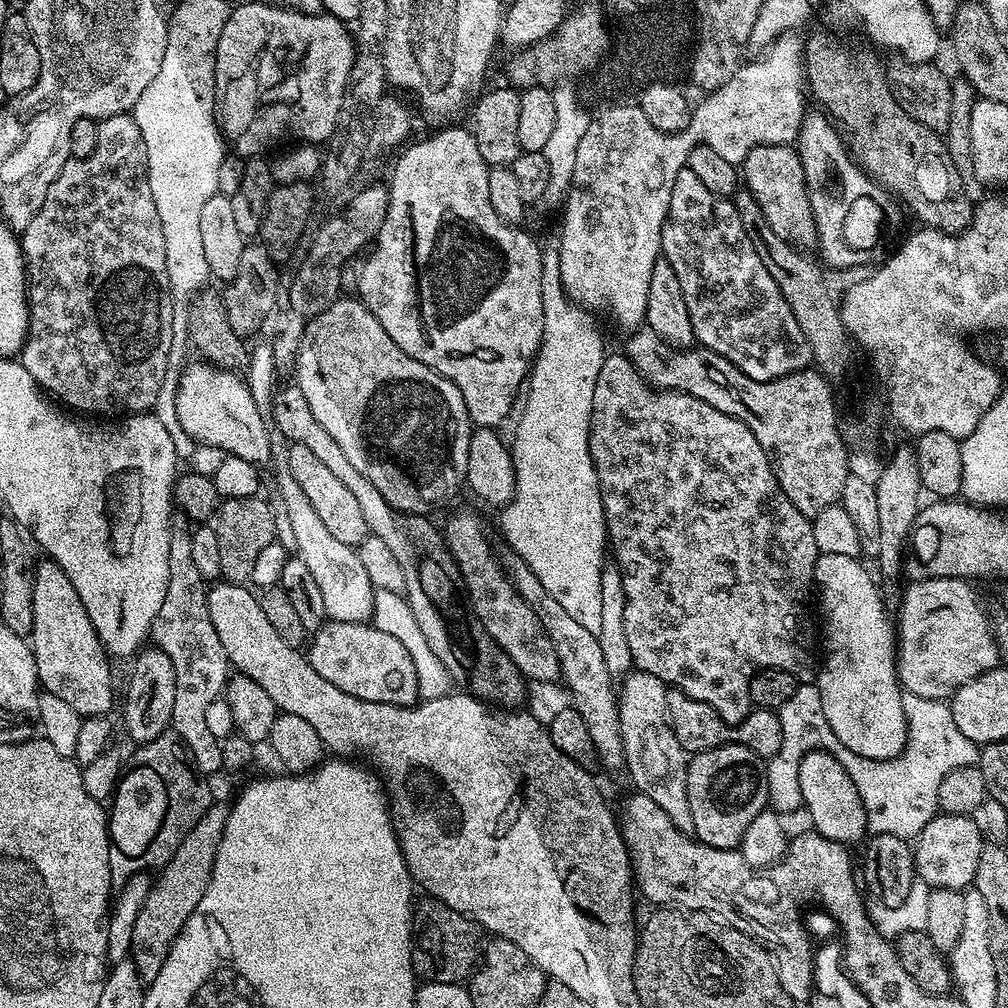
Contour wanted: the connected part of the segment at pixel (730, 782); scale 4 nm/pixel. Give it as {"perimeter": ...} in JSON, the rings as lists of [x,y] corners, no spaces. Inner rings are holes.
{"perimeter":[[[740,744],[695,753],[688,762],[688,797],[695,839],[715,848],[739,849],[750,822],[769,807],[765,765]]]}

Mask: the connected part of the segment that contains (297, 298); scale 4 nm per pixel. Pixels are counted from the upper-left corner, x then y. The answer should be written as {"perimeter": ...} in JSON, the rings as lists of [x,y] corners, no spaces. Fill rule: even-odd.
{"perimeter":[[[376,184],[373,188],[364,188],[337,216],[332,216],[316,232],[316,241],[308,248],[292,286],[287,287],[288,308],[292,316],[301,322],[307,322],[319,316],[336,303],[340,292],[340,279],[344,276],[344,263],[359,248],[367,249],[380,233],[382,222],[388,209],[388,188]]]}

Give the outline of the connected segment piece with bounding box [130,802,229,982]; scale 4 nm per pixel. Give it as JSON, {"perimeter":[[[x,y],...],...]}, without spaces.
{"perimeter":[[[219,802],[213,803],[201,821],[182,839],[182,846],[178,846],[174,858],[170,858],[168,865],[157,875],[160,877],[155,877],[149,896],[134,924],[130,953],[132,965],[141,981],[150,982],[156,977],[158,970],[162,970],[162,962],[166,962],[168,952],[186,926],[190,914],[194,914],[194,906],[202,902],[202,894],[206,894],[206,886],[210,886],[214,858],[222,842],[228,814],[227,807],[223,808]]]}

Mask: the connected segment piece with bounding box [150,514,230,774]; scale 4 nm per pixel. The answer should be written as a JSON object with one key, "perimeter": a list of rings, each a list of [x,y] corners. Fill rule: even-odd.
{"perimeter":[[[176,514],[171,525],[170,578],[166,598],[150,629],[150,640],[164,651],[170,662],[174,662],[177,690],[171,727],[180,736],[187,755],[192,757],[197,773],[219,773],[222,769],[220,740],[210,734],[206,726],[206,710],[211,703],[221,699],[230,679],[230,665],[226,650],[222,650],[222,642],[218,642],[218,630],[214,630],[214,622],[210,622],[206,581],[202,574],[198,574],[198,566],[194,566],[190,558],[192,534],[189,521],[183,515]]]}

